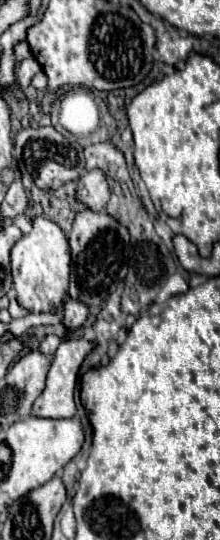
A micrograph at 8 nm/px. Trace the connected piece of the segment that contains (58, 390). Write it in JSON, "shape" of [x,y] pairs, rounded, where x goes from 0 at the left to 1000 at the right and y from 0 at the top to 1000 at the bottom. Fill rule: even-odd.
{"shape":[[[327,626],[300,630],[264,641],[245,663],[236,663],[236,678],[209,700],[209,719],[191,726],[191,733],[173,733],[173,741],[155,744],[145,767],[155,770],[209,770],[209,774],[327,774],[345,770],[345,744],[336,744],[336,719],[345,719],[345,700],[355,700],[355,685],[391,663],[391,656],[409,656],[445,637],[427,630],[382,630],[382,626]]]}

